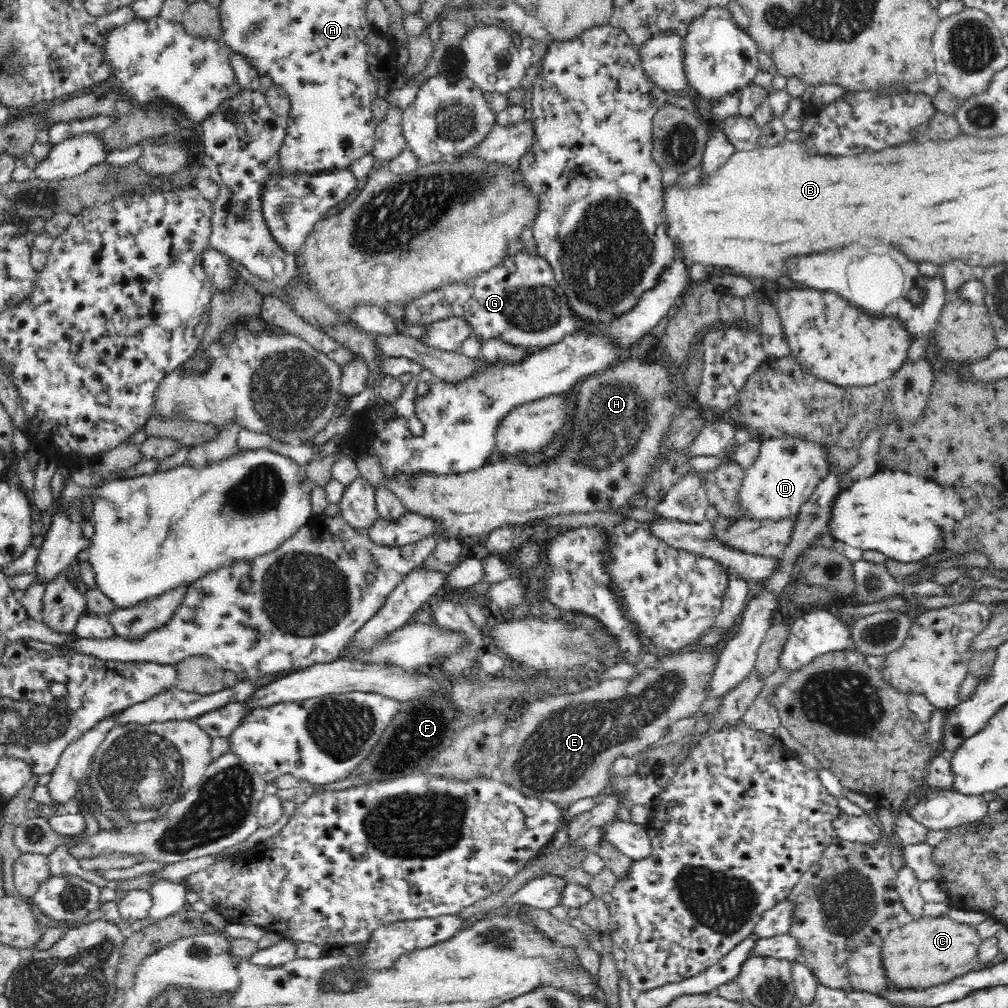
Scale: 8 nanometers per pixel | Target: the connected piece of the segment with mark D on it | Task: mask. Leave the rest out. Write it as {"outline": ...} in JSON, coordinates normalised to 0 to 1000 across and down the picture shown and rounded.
{"outline":[[[782,431],[755,435],[752,456],[739,466],[739,478],[734,491],[738,514],[776,516],[782,512],[792,512],[796,500],[802,497],[812,482],[827,468],[826,456],[825,442],[814,438]]]}

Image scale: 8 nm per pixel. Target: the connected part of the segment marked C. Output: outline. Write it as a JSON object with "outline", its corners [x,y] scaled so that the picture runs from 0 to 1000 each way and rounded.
{"outline":[[[915,909],[906,916],[898,916],[897,919],[889,921],[881,930],[878,931],[876,939],[876,950],[881,969],[886,973],[887,980],[911,981],[933,976],[942,975],[948,970],[957,968],[965,963],[976,962],[980,956],[973,954],[974,931],[970,927],[970,921],[962,917],[948,915],[944,911]]]}

